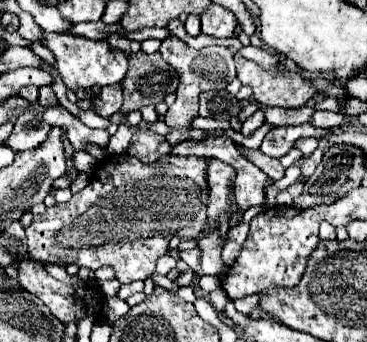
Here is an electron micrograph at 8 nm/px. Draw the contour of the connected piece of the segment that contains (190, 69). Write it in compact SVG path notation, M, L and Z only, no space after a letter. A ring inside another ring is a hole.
M175 36L163 40L161 48L159 48L163 60L167 64L173 64L173 68L179 68L179 86L177 86L177 100L173 106L169 106L167 114L165 114L165 122L175 128L173 132L167 134L167 140L171 144L189 140L189 130L191 130L191 120L197 116L197 108L199 108L199 94L207 92L207 90L221 90L227 86L229 80L235 78L235 60L229 48L225 46L207 46L203 50L193 50L189 48L185 42L177 40Z

